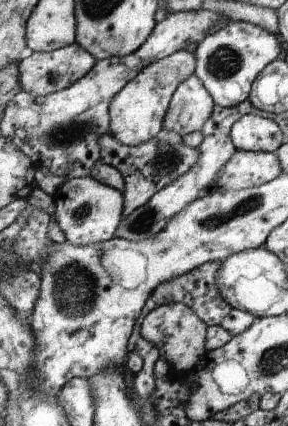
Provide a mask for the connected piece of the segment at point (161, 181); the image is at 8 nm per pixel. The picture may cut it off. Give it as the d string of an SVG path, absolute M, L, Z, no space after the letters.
M111 132L100 138L101 161L105 164L113 165L122 172L122 177L126 182L125 189L125 212L124 216L129 216L133 211L149 204L153 197L164 188L173 184L199 162L201 152L195 147L188 147L184 142L175 146L171 143L163 143L159 139L147 141L141 146L127 146L119 142Z

